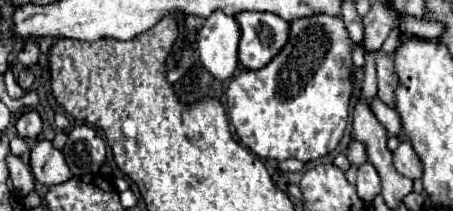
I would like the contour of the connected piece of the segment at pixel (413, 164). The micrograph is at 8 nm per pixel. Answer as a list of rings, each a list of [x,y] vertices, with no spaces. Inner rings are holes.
[[[403,140],[399,144],[399,148],[393,152],[393,162],[395,162],[397,172],[411,178],[411,180],[417,180],[423,176],[423,164],[421,164],[419,156],[415,154],[409,140]]]

